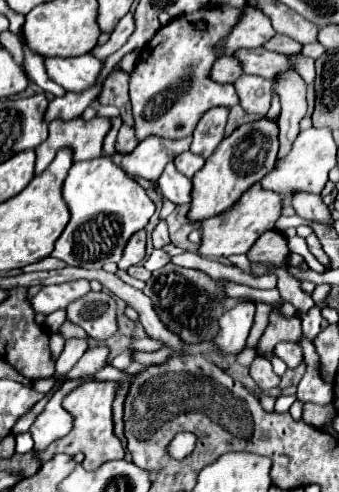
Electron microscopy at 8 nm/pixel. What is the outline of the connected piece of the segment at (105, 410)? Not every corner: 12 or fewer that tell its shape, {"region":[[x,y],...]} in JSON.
{"region":[[90,381],[62,407],[72,431],[38,451],[46,463],[58,453],[84,453],[94,471],[122,459],[112,433],[118,383]]}

